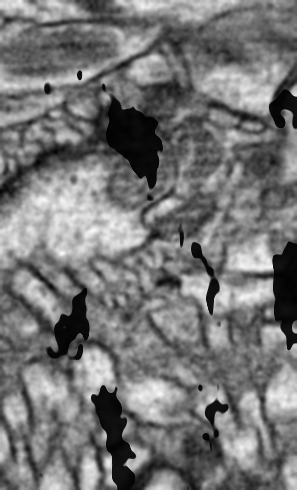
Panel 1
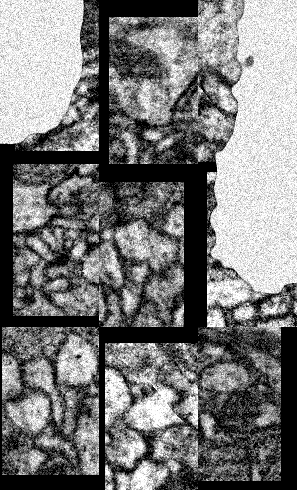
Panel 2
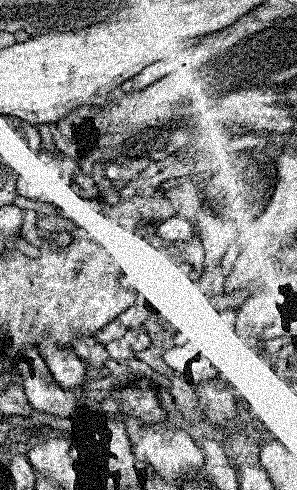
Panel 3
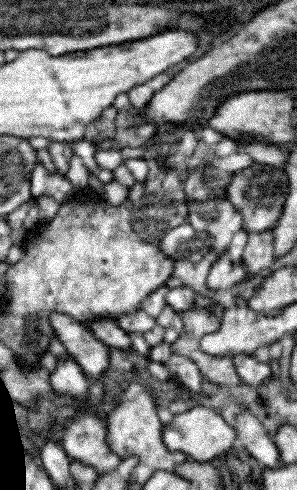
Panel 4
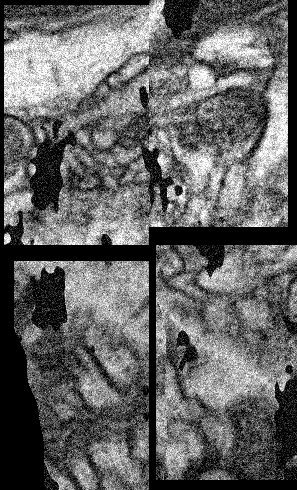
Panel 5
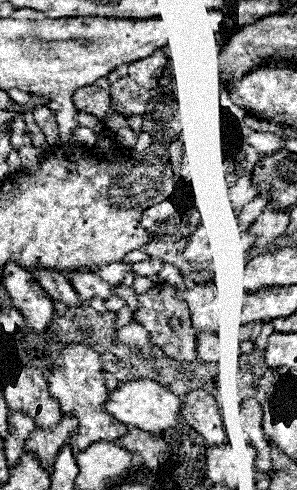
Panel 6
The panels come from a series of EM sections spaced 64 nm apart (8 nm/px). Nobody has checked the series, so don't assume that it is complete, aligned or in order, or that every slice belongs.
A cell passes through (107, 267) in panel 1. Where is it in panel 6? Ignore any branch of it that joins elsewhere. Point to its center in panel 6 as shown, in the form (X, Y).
(114, 274)

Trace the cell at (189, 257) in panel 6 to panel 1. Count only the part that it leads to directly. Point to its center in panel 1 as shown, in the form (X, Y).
(219, 225)

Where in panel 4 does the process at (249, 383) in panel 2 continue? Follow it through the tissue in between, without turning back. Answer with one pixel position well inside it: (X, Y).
(139, 97)

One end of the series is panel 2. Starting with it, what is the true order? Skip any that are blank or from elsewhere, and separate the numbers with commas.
2, 1, 6, 4, 5, 3

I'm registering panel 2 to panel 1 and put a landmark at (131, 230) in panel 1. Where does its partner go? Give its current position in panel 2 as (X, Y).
(34, 211)

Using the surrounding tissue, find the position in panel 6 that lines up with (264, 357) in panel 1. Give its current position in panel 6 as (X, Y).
(268, 365)

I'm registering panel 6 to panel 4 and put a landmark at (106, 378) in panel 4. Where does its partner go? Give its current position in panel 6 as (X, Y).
(55, 343)

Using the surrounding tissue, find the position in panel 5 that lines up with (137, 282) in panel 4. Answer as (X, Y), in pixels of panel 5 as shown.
(142, 272)

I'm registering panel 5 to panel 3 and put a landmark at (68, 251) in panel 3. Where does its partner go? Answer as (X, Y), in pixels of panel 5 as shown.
(87, 230)

